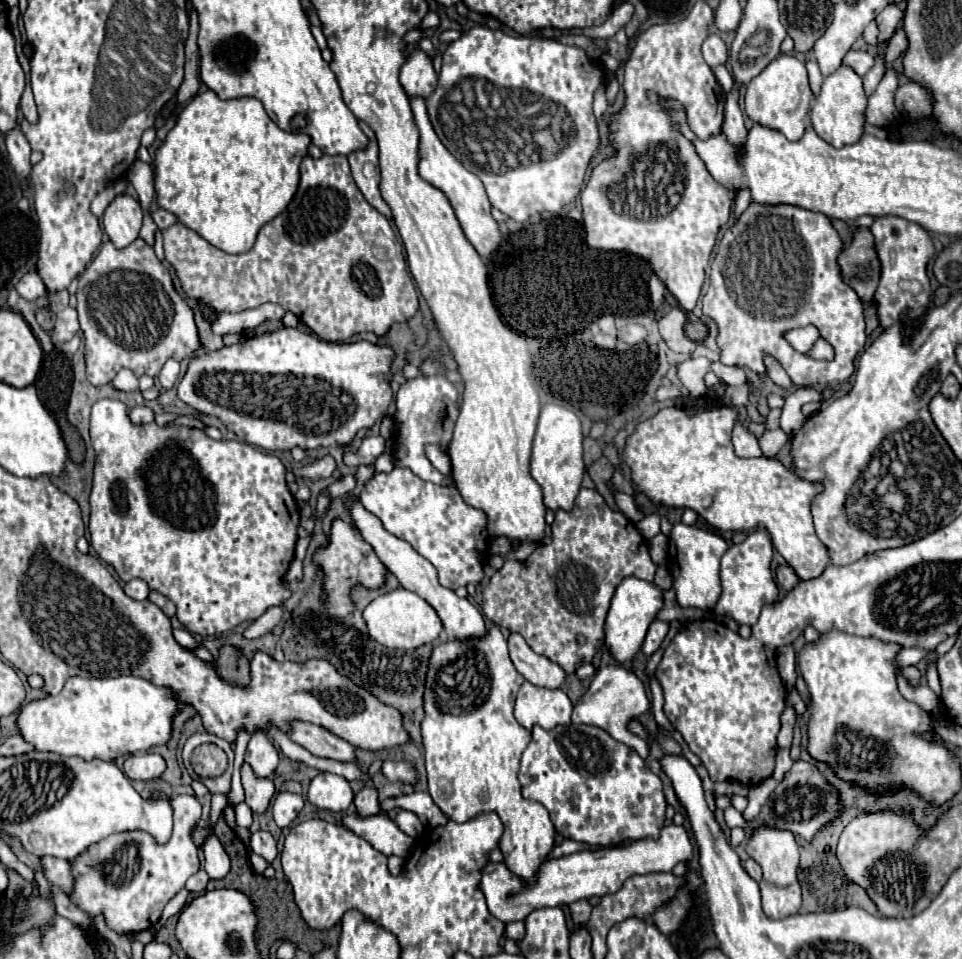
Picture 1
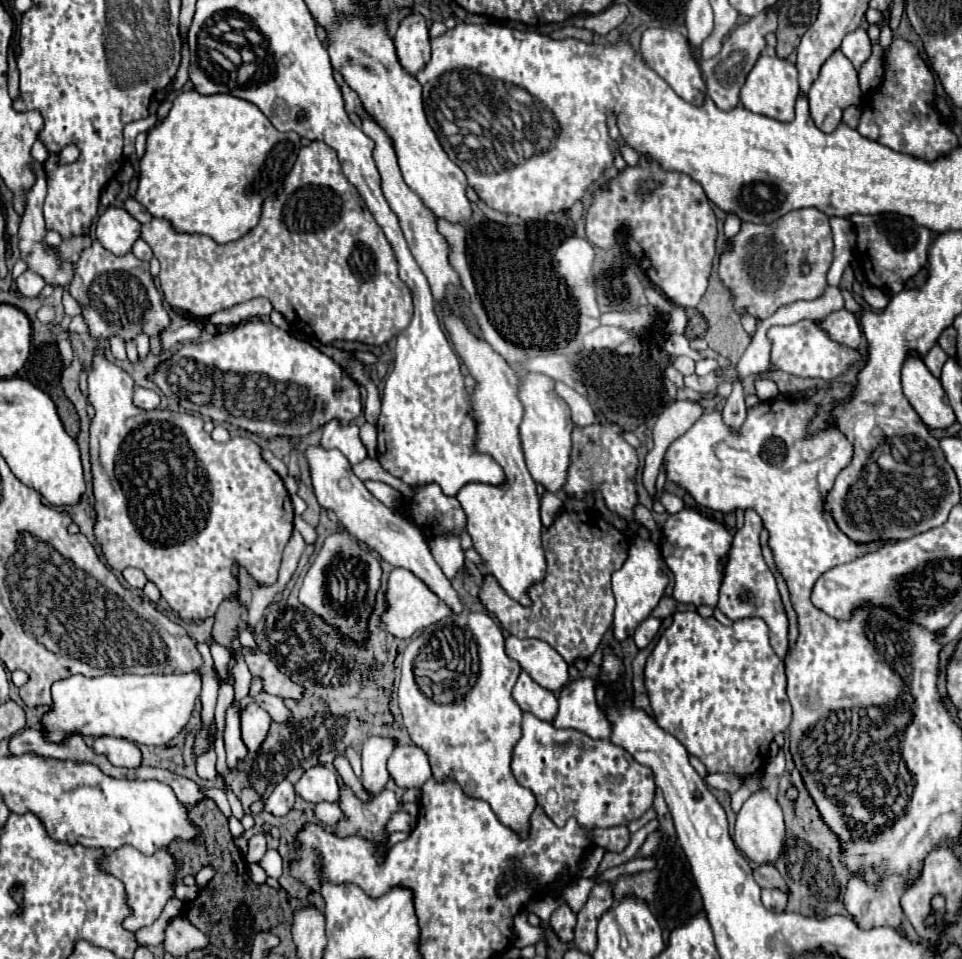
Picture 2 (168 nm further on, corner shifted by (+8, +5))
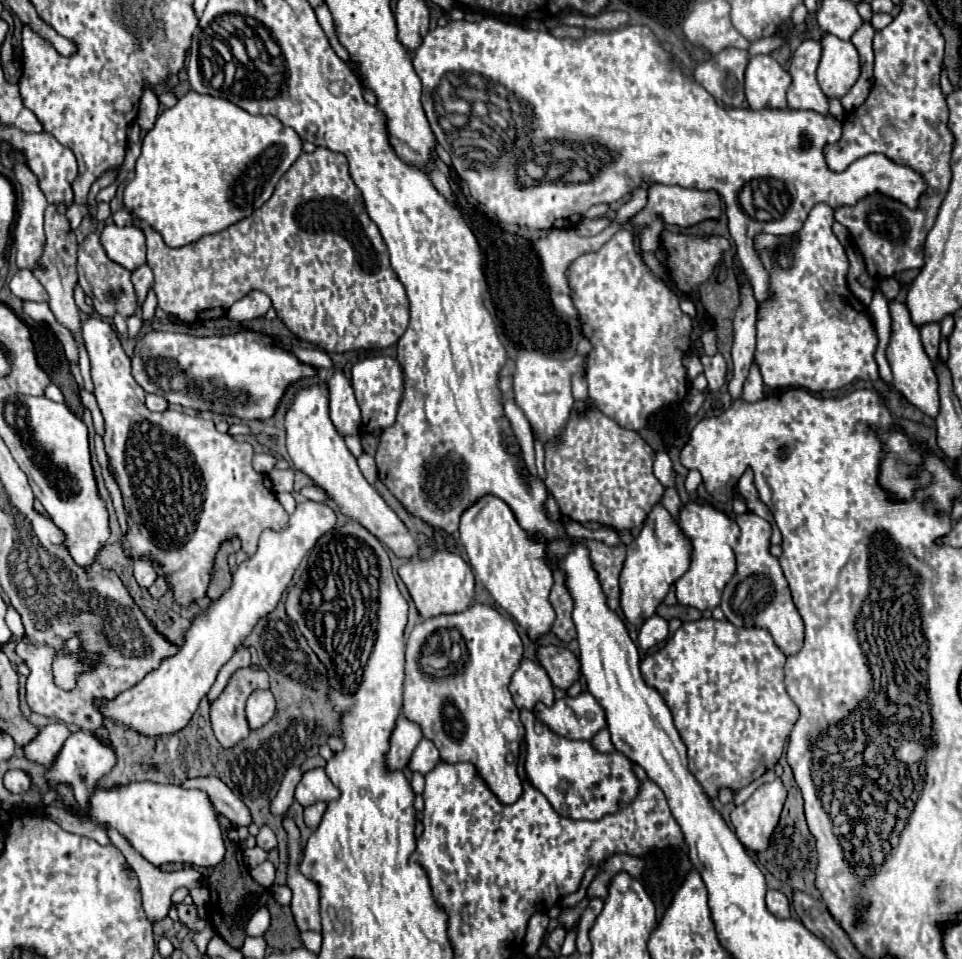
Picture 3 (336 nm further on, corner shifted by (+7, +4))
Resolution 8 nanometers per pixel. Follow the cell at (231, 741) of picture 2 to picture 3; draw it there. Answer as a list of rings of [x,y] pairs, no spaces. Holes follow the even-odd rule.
[[[246,666],[232,674],[222,694],[210,704],[212,730],[222,746],[234,746],[249,735],[245,705],[250,692],[258,688],[268,688],[268,674]]]

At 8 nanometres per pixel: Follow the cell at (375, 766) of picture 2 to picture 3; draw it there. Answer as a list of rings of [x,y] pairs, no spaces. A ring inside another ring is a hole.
[[[400,718],[392,738],[390,738],[390,752],[386,754],[386,762],[388,768],[392,770],[404,770],[408,766],[408,760],[416,748],[416,744],[422,740],[422,732],[420,726],[408,718]]]

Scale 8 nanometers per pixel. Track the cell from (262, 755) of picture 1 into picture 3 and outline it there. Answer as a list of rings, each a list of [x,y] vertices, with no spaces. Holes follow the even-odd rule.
[[[256,690],[252,692],[252,696],[246,702],[246,718],[252,730],[262,728],[268,720],[272,720],[274,716],[274,696],[270,690]]]

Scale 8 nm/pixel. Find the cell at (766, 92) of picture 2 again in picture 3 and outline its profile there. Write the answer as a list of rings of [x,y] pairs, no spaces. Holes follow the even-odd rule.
[[[752,56],[746,66],[746,100],[752,110],[782,108],[786,110],[786,90],[790,74],[772,56]]]

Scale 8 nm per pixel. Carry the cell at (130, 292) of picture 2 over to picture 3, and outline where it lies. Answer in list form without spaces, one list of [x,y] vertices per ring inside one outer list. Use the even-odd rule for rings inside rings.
[[[88,234],[86,240],[78,246],[78,272],[82,270],[86,284],[90,286],[90,294],[94,300],[94,310],[102,316],[102,318],[112,318],[116,312],[120,312],[124,318],[132,316],[138,312],[138,302],[134,296],[134,286],[130,282],[130,272],[126,268],[122,268],[120,264],[112,262],[106,252],[102,250],[100,238],[98,234]]]

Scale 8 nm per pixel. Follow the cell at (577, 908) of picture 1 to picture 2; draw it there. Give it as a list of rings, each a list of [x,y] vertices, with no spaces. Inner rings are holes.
[[[561,905],[551,915],[551,927],[557,931],[557,935],[563,941],[573,941],[575,921],[577,921],[577,915],[575,915],[575,911],[569,905]]]

